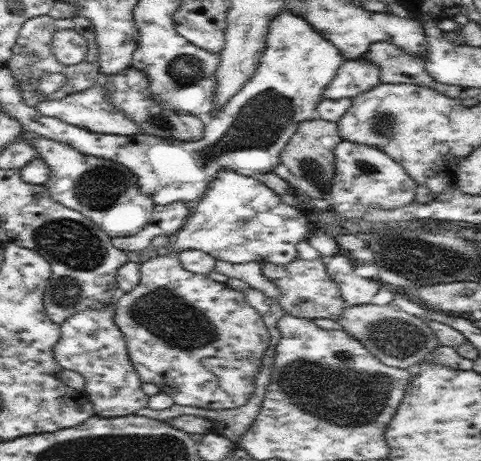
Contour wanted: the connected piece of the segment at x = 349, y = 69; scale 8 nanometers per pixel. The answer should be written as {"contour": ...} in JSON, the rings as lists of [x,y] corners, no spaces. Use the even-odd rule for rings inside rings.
{"contour":[[[364,54],[362,58],[348,59],[340,65],[336,77],[324,89],[323,98],[352,99],[380,84],[380,69]]]}

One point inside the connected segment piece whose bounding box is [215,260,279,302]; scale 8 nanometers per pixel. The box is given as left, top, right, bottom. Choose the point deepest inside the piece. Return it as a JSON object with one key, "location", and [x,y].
{"location":[251,272]}

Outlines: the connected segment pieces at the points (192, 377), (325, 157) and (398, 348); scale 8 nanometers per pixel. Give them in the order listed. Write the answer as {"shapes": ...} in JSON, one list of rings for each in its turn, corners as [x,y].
{"shapes":[[[[176,254],[157,255],[140,264],[140,282],[127,293],[120,293],[120,299],[114,304],[116,314],[116,325],[120,327],[121,333],[126,341],[128,356],[137,370],[138,376],[143,383],[156,385],[160,392],[169,394],[173,401],[180,406],[197,406],[208,410],[233,410],[243,407],[253,395],[255,380],[261,365],[265,350],[270,344],[271,338],[267,326],[264,325],[258,311],[248,304],[245,293],[234,290],[227,283],[217,282],[207,275],[194,274],[186,270]]],[[[321,119],[304,121],[298,125],[296,132],[282,149],[281,163],[289,168],[295,177],[312,183],[318,191],[326,189],[332,183],[335,174],[335,148],[342,140],[338,123]]],[[[391,303],[346,306],[339,322],[352,338],[359,340],[380,362],[388,366],[407,369],[408,366],[424,361],[439,346],[437,336],[428,327],[428,321],[421,320]]]]}

